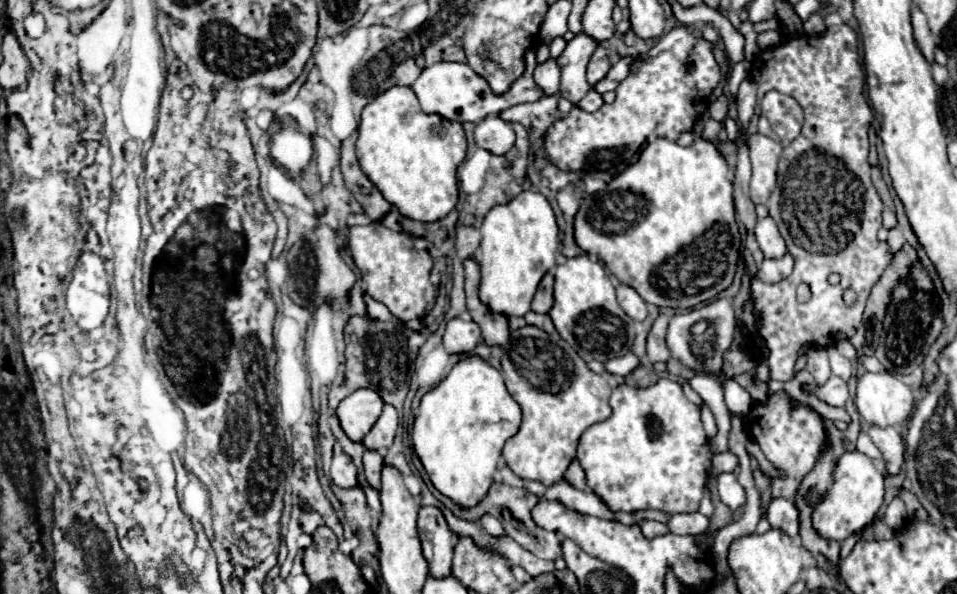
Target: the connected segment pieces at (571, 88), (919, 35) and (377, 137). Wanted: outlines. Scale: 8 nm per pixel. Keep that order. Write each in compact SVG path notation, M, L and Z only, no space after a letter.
M581 32L571 42L567 42L567 48L557 58L557 64L561 68L559 94L573 104L579 104L585 98L585 94L591 90L591 86L585 80L585 70L595 48L597 48L597 42L589 36L583 36Z
M913 8L911 14L911 22L913 22L913 34L915 34L915 42L921 48L923 56L933 62L933 50L935 50L935 42L931 36L931 30L927 26L927 18L923 16L923 12L919 12L919 8Z
M393 86L363 108L357 138L359 166L403 216L435 222L455 208L459 194L455 172L465 150L467 140L461 122L425 114L409 86Z

